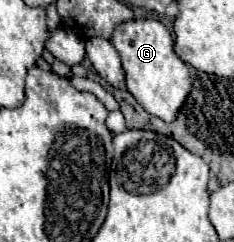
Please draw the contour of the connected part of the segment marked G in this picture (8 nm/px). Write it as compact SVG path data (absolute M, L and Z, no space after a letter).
M132 19L120 23L110 41L122 59L126 89L150 115L172 121L192 87L188 65L174 53L172 33L156 19Z

